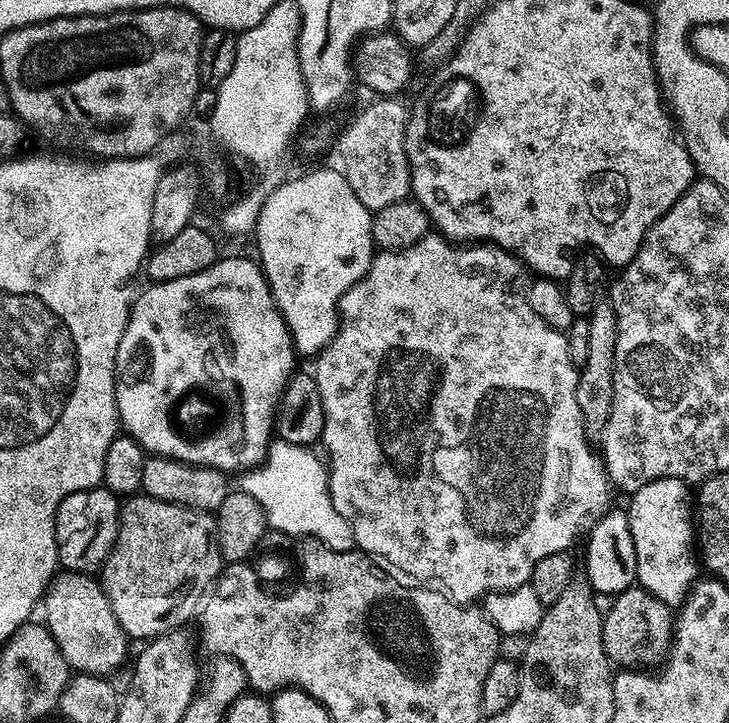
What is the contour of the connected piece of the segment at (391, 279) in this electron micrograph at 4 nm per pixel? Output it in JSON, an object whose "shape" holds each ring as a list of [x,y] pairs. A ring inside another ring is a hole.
{"shape":[[[439,234],[423,236],[417,244],[401,252],[381,251],[379,254],[373,255],[372,264],[368,267],[368,272],[365,276],[340,299],[336,334],[314,360],[314,363],[316,363],[314,375],[316,377],[316,385],[318,386],[318,394],[322,398],[322,410],[324,411],[322,445],[324,444],[325,450],[328,451],[328,456],[326,455],[328,492],[332,496],[334,510],[338,510],[338,514],[342,514],[342,518],[346,518],[346,522],[352,528],[352,539],[355,547],[359,551],[367,552],[369,556],[377,561],[385,560],[386,563],[393,564],[397,568],[397,570],[395,569],[397,573],[405,572],[406,575],[413,576],[416,579],[413,581],[435,582],[457,604],[465,606],[479,601],[487,596],[489,592],[509,592],[511,588],[520,588],[523,584],[529,583],[534,574],[534,566],[538,566],[538,562],[542,562],[542,558],[546,558],[546,554],[558,554],[559,552],[569,551],[573,547],[571,544],[575,542],[576,535],[580,532],[580,527],[583,524],[585,526],[591,525],[594,518],[599,517],[609,507],[608,488],[610,489],[610,481],[608,474],[601,457],[597,453],[595,456],[592,453],[591,446],[588,445],[590,437],[584,431],[582,414],[578,410],[578,398],[576,397],[578,369],[570,362],[568,337],[565,333],[551,328],[546,322],[542,322],[542,318],[538,318],[538,314],[534,314],[534,310],[530,310],[528,297],[521,291],[526,284],[526,280],[523,280],[524,272],[526,273],[525,265],[517,257],[513,256],[511,252],[507,252],[505,248],[500,248],[496,244],[489,244],[487,242],[472,242],[467,246],[461,246],[459,243],[453,242]]]}

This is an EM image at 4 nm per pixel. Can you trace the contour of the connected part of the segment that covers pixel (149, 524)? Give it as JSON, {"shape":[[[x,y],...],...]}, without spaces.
{"shape":[[[137,494],[123,501],[118,538],[98,579],[105,598],[110,602],[110,610],[114,610],[114,618],[118,618],[118,626],[122,626],[133,641],[147,642],[173,630],[183,629],[184,623],[195,612],[197,615],[202,597],[215,585],[221,571],[222,559],[216,543],[216,517],[213,513]]]}

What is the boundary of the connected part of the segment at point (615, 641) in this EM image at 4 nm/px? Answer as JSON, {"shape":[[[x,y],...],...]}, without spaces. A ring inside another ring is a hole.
{"shape":[[[633,586],[616,593],[613,604],[603,617],[602,642],[613,665],[624,670],[648,670],[667,657],[674,635],[674,612],[651,592]]]}

